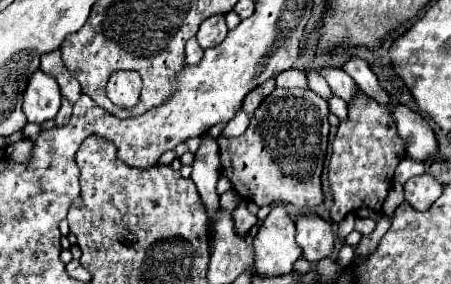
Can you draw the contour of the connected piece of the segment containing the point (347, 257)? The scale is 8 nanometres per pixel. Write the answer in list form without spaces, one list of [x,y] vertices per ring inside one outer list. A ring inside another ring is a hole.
[[[345,244],[339,252],[339,256],[336,263],[341,268],[346,268],[350,266],[350,264],[353,262],[354,255],[355,255],[354,247]]]

